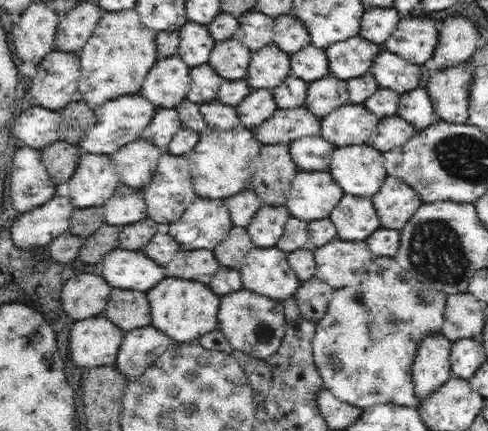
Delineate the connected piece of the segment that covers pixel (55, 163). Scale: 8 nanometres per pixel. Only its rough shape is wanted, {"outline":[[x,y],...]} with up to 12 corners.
{"outline":[[60,139],[40,150],[56,188],[78,168],[79,144]]}

